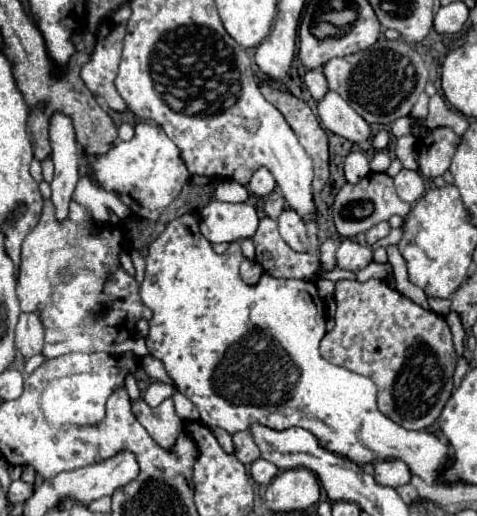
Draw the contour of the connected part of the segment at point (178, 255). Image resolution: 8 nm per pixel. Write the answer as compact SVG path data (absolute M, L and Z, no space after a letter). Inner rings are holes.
M182 215L180 219L170 221L166 225L166 231L158 239L154 239L150 243L148 253L146 253L146 273L144 273L144 281L140 285L140 297L142 297L144 305L150 307L152 313L154 313L154 317L150 319L150 333L148 333L146 345L148 345L150 355L164 363L164 369L170 375L170 379L174 381L176 389L198 407L200 421L206 423L208 427L220 427L220 429L228 431L230 435L234 435L238 431L246 431L246 427L250 427L250 419L258 419L258 423L266 423L266 427L268 427L270 425L270 415L272 413L280 413L280 415L286 417L286 425L270 425L270 427L274 427L278 431L282 427L308 429L308 431L312 431L318 437L322 447L326 447L326 449L330 449L330 451L334 451L334 453L338 453L342 457L348 457L350 461L360 463L360 465L382 461L382 459L402 459L410 467L410 471L414 475L422 477L430 485L438 485L438 475L442 473L444 467L450 465L448 447L442 445L438 441L438 437L428 433L428 431L408 431L402 425L398 425L392 419L388 419L376 407L376 385L374 385L374 381L370 377L356 375L356 373L352 373L352 371L348 371L344 367L332 365L320 355L318 343L320 343L320 339L326 333L326 319L324 319L326 309L324 309L324 301L318 295L318 289L314 289L314 283L312 281L302 281L302 279L276 279L276 277L268 275L268 273L264 273L256 285L246 285L240 279L240 273L238 273L238 267L240 267L242 259L244 259L244 255L242 255L242 249L240 249L238 241L230 243L230 247L222 255L218 255L212 249L212 243L200 233L200 221L198 221L196 215ZM244 337L246 337L246 345L238 345Z

